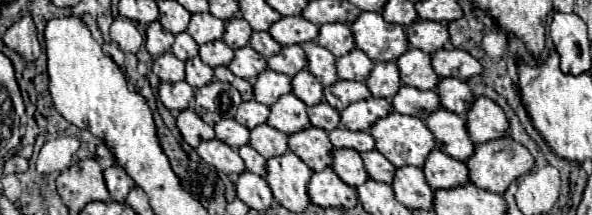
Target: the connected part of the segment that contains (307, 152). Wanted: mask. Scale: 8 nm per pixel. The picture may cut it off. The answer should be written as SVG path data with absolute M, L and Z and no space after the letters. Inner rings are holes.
M307 127L289 137L289 149L299 155L313 171L323 171L333 163L333 145L325 129Z

